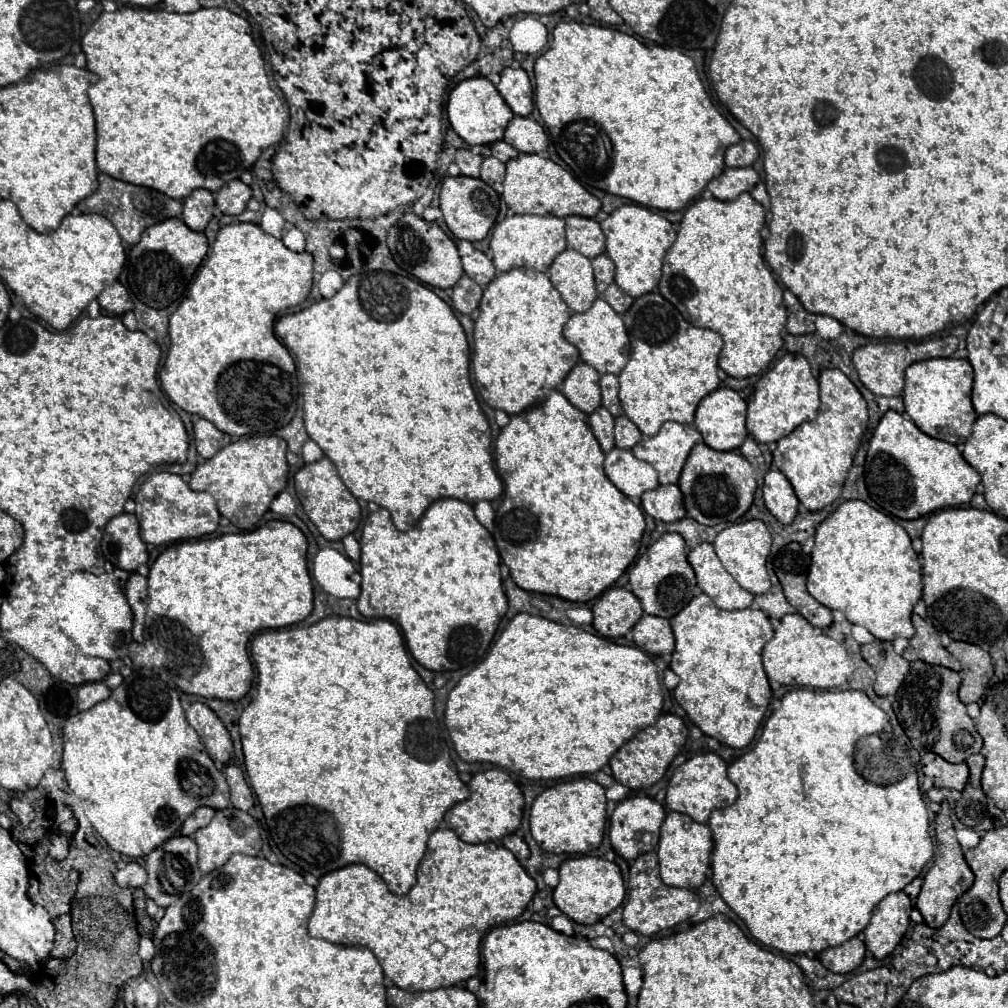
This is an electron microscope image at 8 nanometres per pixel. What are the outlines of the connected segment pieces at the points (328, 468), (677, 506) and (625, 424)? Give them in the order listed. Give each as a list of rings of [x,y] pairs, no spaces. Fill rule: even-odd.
[[[322,457],[310,465],[304,465],[294,475],[294,481],[296,481],[296,489],[298,489],[298,499],[302,501],[308,517],[316,523],[316,527],[320,529],[320,533],[326,539],[330,539],[330,541],[342,539],[344,535],[352,533],[358,527],[360,513],[362,513],[358,499],[344,487],[344,483],[338,477],[336,465],[328,457]]]
[[[660,485],[658,489],[646,491],[642,495],[642,507],[654,521],[662,523],[672,523],[686,517],[678,485]]]
[[[620,415],[620,417],[616,417],[614,437],[616,437],[616,445],[618,445],[620,449],[628,449],[628,451],[630,451],[636,443],[642,441],[644,435],[640,433],[640,429],[638,429],[628,417]]]

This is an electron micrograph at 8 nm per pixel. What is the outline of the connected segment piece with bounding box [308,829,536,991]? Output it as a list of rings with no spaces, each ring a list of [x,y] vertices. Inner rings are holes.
[[[436,829],[428,839],[428,851],[420,863],[418,883],[406,895],[394,895],[366,865],[348,865],[324,875],[316,889],[316,909],[310,915],[308,933],[338,945],[362,945],[372,949],[382,963],[384,975],[402,989],[426,991],[450,987],[479,974],[483,935],[492,925],[520,916],[534,893],[536,881],[500,843],[464,843],[452,829]]]

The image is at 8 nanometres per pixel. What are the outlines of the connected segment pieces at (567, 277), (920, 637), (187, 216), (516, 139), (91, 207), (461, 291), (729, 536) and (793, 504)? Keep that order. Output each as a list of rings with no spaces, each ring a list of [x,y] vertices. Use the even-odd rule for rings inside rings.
[[[570,247],[550,265],[550,281],[574,313],[588,311],[598,297],[590,259]]]
[[[914,615],[912,621],[914,621],[914,627],[916,627],[916,635],[910,639],[910,645],[904,651],[904,659],[906,661],[922,659],[922,661],[932,663],[932,665],[942,665],[942,667],[956,669],[956,661],[942,647],[938,631],[918,615]]]
[[[196,189],[184,199],[184,223],[194,231],[204,231],[214,215],[214,197],[206,189]]]
[[[514,117],[508,127],[504,141],[522,153],[542,153],[546,149],[546,131],[534,117]]]
[[[98,173],[98,183],[100,183],[98,191],[94,195],[90,195],[88,199],[84,199],[78,205],[78,209],[82,213],[100,213],[100,215],[108,217],[108,221],[114,223],[114,227],[118,229],[120,237],[126,243],[136,243],[140,239],[140,233],[144,231],[144,227],[182,215],[182,203],[156,191],[156,189],[148,189],[148,187],[140,187],[140,185],[134,185],[128,181],[120,181],[116,177],[108,177],[106,173]]]
[[[468,275],[452,287],[452,307],[460,313],[474,313],[478,309],[483,290]]]
[[[756,519],[728,525],[718,533],[718,537],[714,541],[716,555],[718,555],[720,563],[724,565],[724,569],[734,577],[734,581],[742,589],[746,589],[754,595],[766,593],[771,588],[770,577],[766,568],[770,545],[772,545],[772,533],[766,529],[766,525],[762,521],[756,521]]]
[[[778,469],[768,471],[764,477],[764,503],[768,511],[782,523],[790,523],[798,511],[798,497],[792,489],[792,483]]]

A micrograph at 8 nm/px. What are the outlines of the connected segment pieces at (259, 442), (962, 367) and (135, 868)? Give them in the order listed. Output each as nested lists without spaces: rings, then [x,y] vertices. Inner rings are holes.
[[[243,437],[228,443],[216,457],[200,463],[192,473],[190,487],[216,497],[220,513],[238,529],[252,531],[268,511],[272,499],[286,487],[288,443],[282,437]]]
[[[924,359],[906,369],[906,415],[930,437],[960,445],[972,435],[978,413],[972,407],[972,365],[966,359]]]
[[[130,861],[116,871],[116,883],[120,887],[144,887],[146,885],[146,871],[140,863]]]

